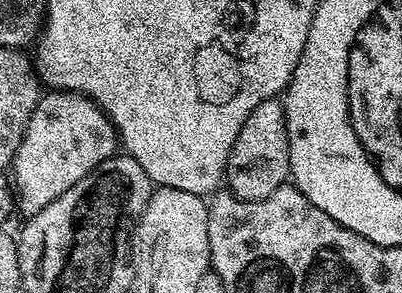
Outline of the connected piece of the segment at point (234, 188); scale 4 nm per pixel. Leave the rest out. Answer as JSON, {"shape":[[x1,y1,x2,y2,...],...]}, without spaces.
{"shape":[[273,99,258,103,258,107,250,111,246,123,242,123,242,131,238,131,238,139,234,139,234,147,230,147,226,170,227,192,243,201,266,199,266,195,274,195,278,187,286,184,291,171,284,102]]}

